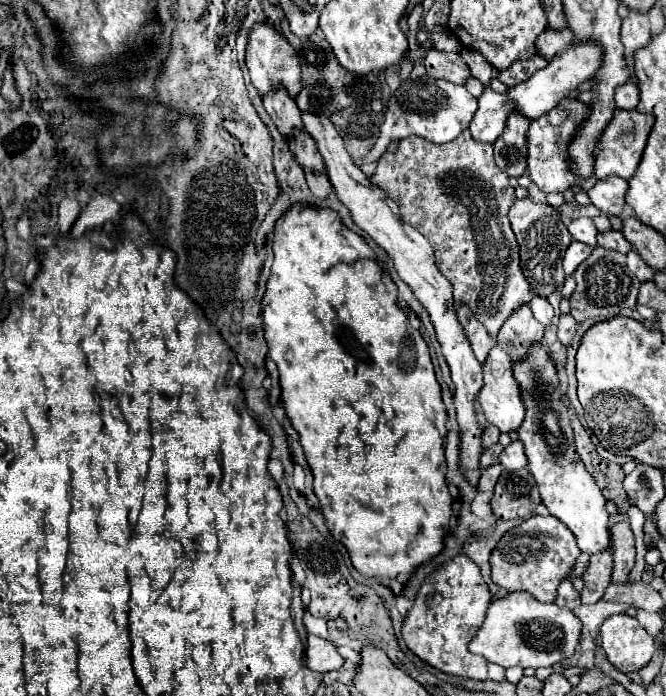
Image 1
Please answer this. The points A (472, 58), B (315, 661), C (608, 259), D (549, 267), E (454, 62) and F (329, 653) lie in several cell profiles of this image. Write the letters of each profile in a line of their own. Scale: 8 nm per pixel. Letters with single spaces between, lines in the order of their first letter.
A
B F
C
D
E

